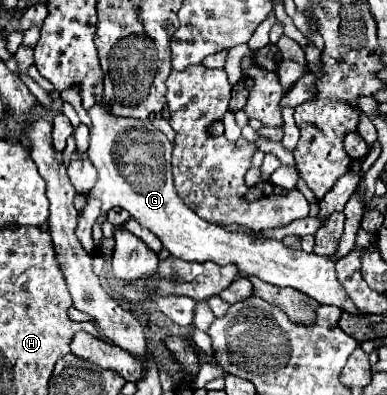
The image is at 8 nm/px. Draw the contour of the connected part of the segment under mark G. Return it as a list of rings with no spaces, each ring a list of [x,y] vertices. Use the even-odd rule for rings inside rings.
[[[105,103],[93,105],[87,113],[91,117],[91,141],[87,155],[99,173],[99,181],[89,195],[103,203],[98,223],[106,221],[107,211],[121,207],[129,211],[135,221],[155,233],[173,257],[199,263],[213,261],[217,265],[233,263],[241,275],[253,275],[277,287],[293,287],[315,299],[319,305],[335,305],[345,313],[363,315],[339,285],[335,261],[315,253],[305,253],[303,249],[289,249],[277,239],[233,233],[209,221],[201,221],[201,217],[193,213],[177,195],[171,177],[173,145],[151,125],[151,121],[113,117],[113,113],[109,113],[109,105]]]

